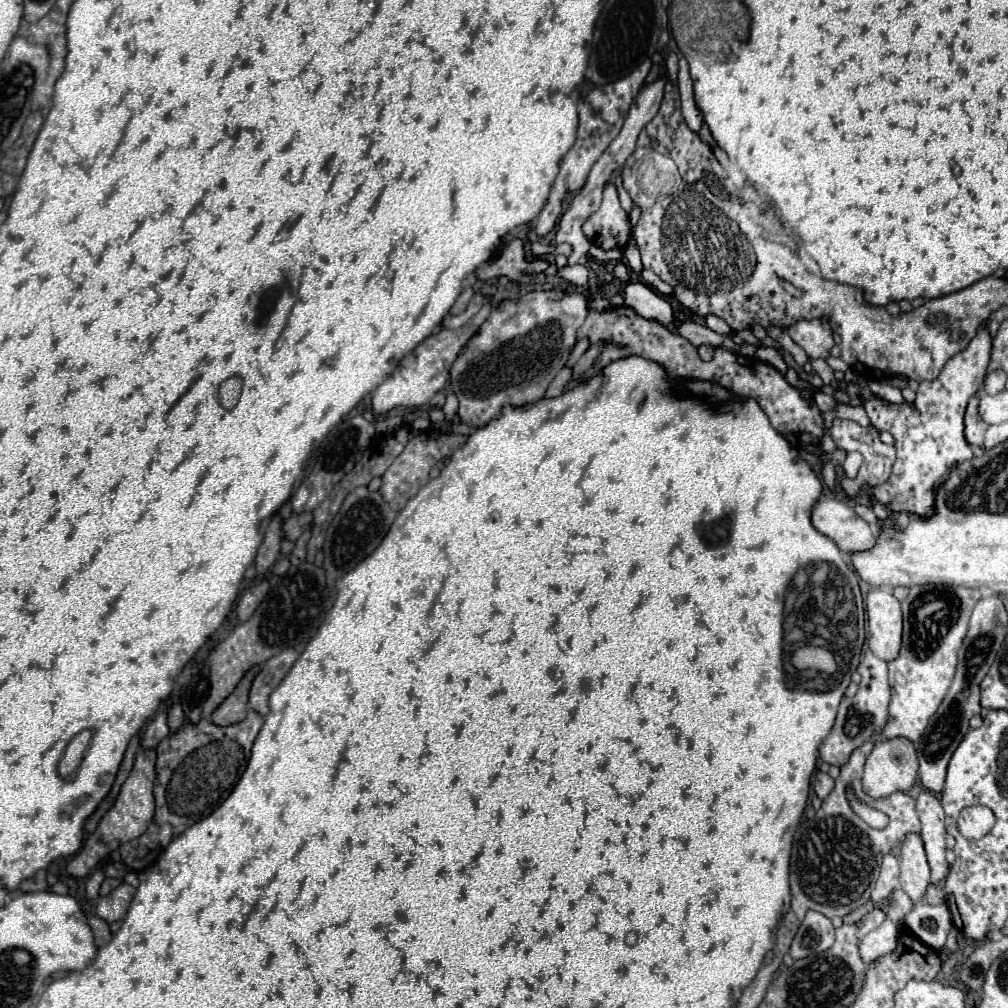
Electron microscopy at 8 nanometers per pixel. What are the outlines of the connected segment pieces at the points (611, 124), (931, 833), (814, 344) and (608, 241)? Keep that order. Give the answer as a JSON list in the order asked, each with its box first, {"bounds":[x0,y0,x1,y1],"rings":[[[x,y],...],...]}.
[{"bounds":[537,61,651,235],"rings":[[[643,61],[631,75],[623,77],[621,81],[615,81],[615,83],[609,83],[609,85],[603,85],[603,87],[595,87],[593,91],[589,91],[589,95],[579,102],[577,141],[567,151],[567,155],[561,159],[561,169],[559,169],[559,175],[555,179],[553,189],[551,189],[549,203],[545,205],[545,209],[541,211],[539,221],[537,221],[537,235],[547,235],[555,227],[555,223],[561,215],[561,199],[565,197],[565,193],[577,191],[585,185],[589,169],[601,157],[601,153],[607,149],[607,145],[617,137],[617,133],[621,131],[625,115],[627,115],[635,95],[639,93],[649,69],[651,69],[651,61]]]},{"bounds":[917,791,949,885],"rings":[[[923,791],[917,797],[917,813],[923,825],[921,837],[927,851],[927,861],[931,865],[931,883],[939,885],[949,873],[949,863],[945,856],[947,832],[943,807],[933,793]]]},{"bounds":[789,319,833,359],"rings":[[[819,319],[811,321],[797,321],[789,329],[791,339],[807,351],[809,357],[813,359],[827,359],[829,351],[833,347],[833,333],[829,323],[821,323]]]},{"bounds":[583,183,629,249],"rings":[[[607,183],[603,189],[603,203],[585,221],[583,233],[601,249],[623,249],[629,241],[629,219],[619,205],[619,193],[613,183]]]}]

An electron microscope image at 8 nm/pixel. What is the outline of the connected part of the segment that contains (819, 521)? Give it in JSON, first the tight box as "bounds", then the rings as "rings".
{"bounds":[811,499,877,553],"rings":[[[821,499],[815,505],[815,517],[811,517],[817,531],[831,537],[845,553],[859,553],[873,549],[877,535],[865,523],[855,509],[839,499]]]}

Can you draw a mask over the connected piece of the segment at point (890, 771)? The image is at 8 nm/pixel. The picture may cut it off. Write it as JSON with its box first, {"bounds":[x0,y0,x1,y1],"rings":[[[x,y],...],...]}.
{"bounds":[863,737,917,799],"rings":[[[897,737],[897,739],[883,739],[879,741],[871,755],[865,761],[865,773],[863,773],[863,789],[869,797],[873,799],[883,799],[889,797],[897,791],[909,791],[917,779],[917,755],[915,755],[915,747],[909,739]]]}

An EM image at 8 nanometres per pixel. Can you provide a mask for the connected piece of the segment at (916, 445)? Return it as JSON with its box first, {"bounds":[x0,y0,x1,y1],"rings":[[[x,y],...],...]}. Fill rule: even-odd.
{"bounds":[863,323,991,517],"rings":[[[985,323],[985,325],[979,325],[973,341],[969,341],[969,345],[961,353],[953,355],[945,363],[945,369],[939,373],[937,379],[923,381],[919,385],[917,397],[913,403],[891,403],[891,401],[881,399],[879,395],[873,395],[871,399],[863,401],[867,417],[871,419],[871,425],[877,427],[879,431],[889,431],[895,437],[897,461],[893,465],[891,477],[881,485],[871,487],[873,497],[881,505],[885,505],[887,511],[891,511],[891,513],[899,513],[899,511],[921,513],[921,517],[925,517],[925,513],[933,513],[933,493],[937,493],[937,485],[941,485],[941,481],[945,481],[945,477],[949,477],[949,473],[957,461],[967,461],[969,457],[973,457],[969,443],[965,441],[963,415],[965,415],[965,405],[967,405],[969,397],[973,393],[977,393],[983,385],[987,365],[989,365],[989,351],[991,351],[991,335],[989,335],[989,327]]]}

